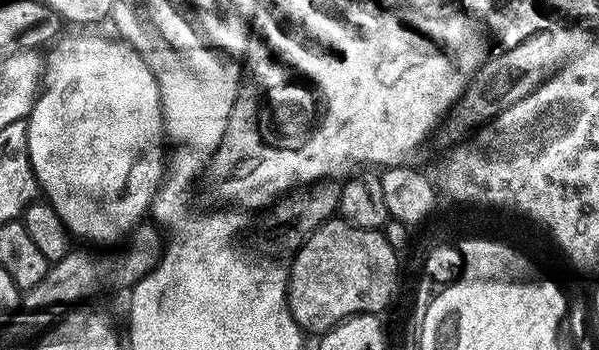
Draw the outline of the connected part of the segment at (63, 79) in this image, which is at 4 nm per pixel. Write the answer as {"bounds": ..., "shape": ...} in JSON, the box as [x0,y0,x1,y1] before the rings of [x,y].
{"bounds":[25,37,167,241],"shape":[[[93,37],[90,41],[77,41],[70,49],[62,51],[55,61],[47,65],[53,74],[48,74],[44,88],[47,95],[47,103],[43,101],[34,102],[30,110],[25,130],[27,131],[27,147],[33,173],[37,176],[37,184],[44,200],[57,213],[59,219],[65,224],[66,234],[74,238],[82,237],[85,241],[117,241],[121,236],[132,234],[138,225],[142,224],[141,217],[150,212],[153,207],[153,199],[157,196],[157,190],[165,179],[165,167],[167,164],[167,138],[165,135],[165,120],[161,114],[161,100],[159,99],[159,87],[152,71],[147,63],[138,55],[130,45],[126,45],[120,39],[108,41],[105,37]]]}

